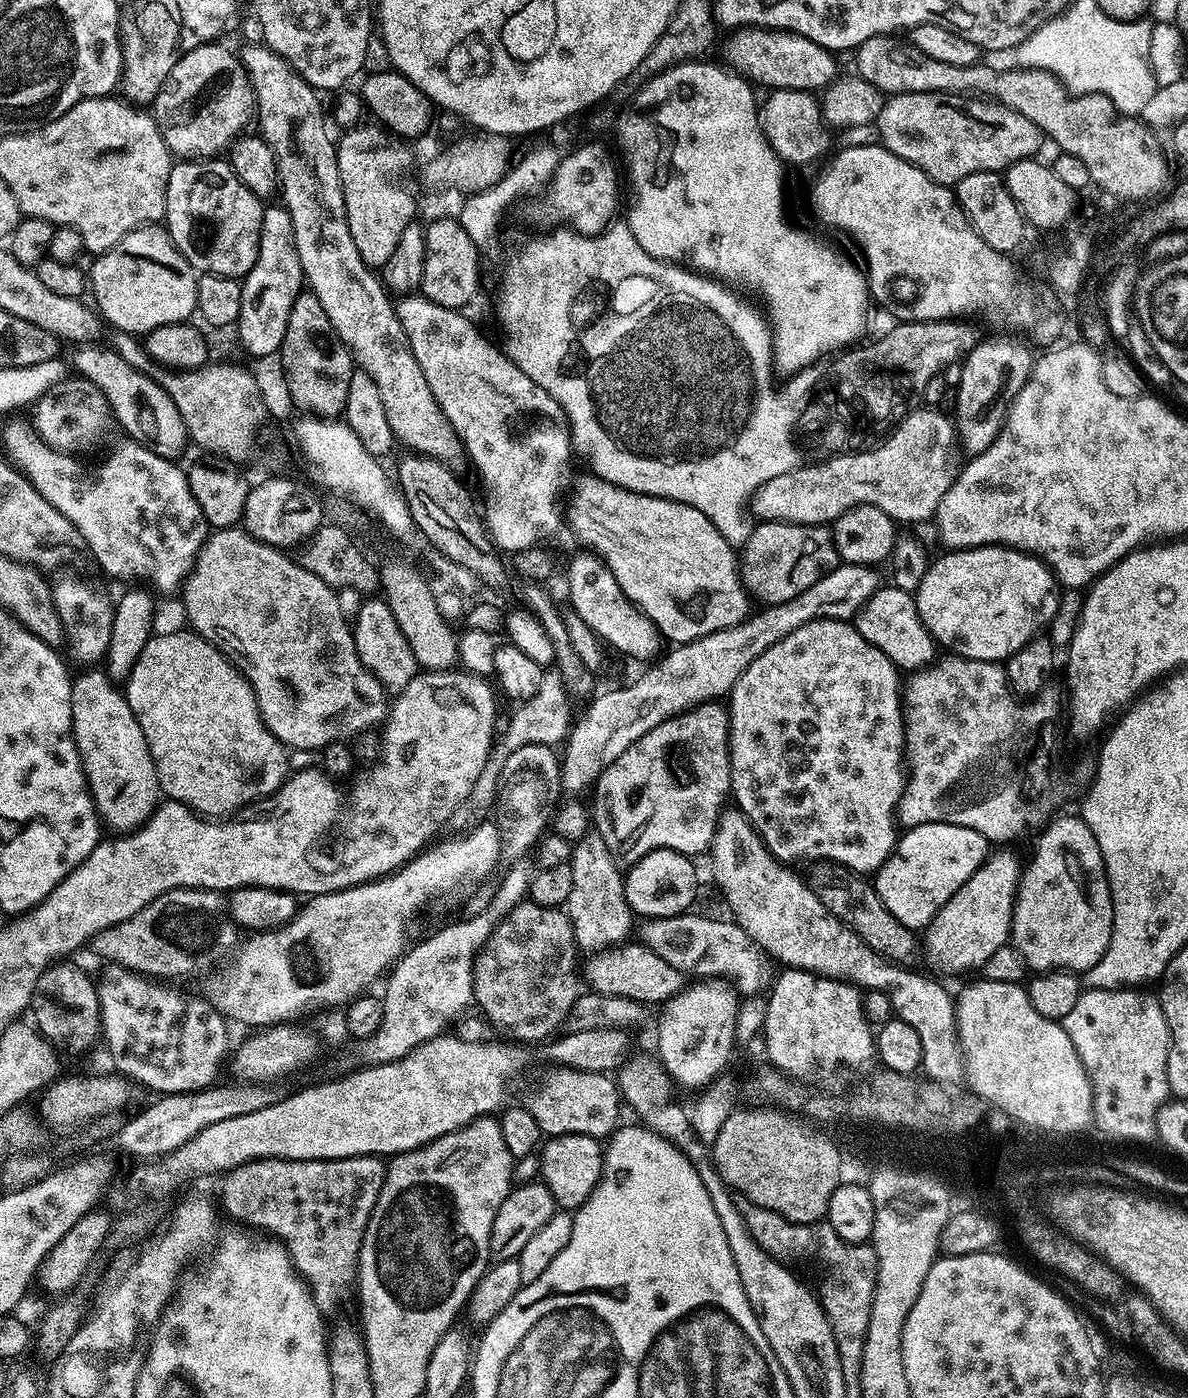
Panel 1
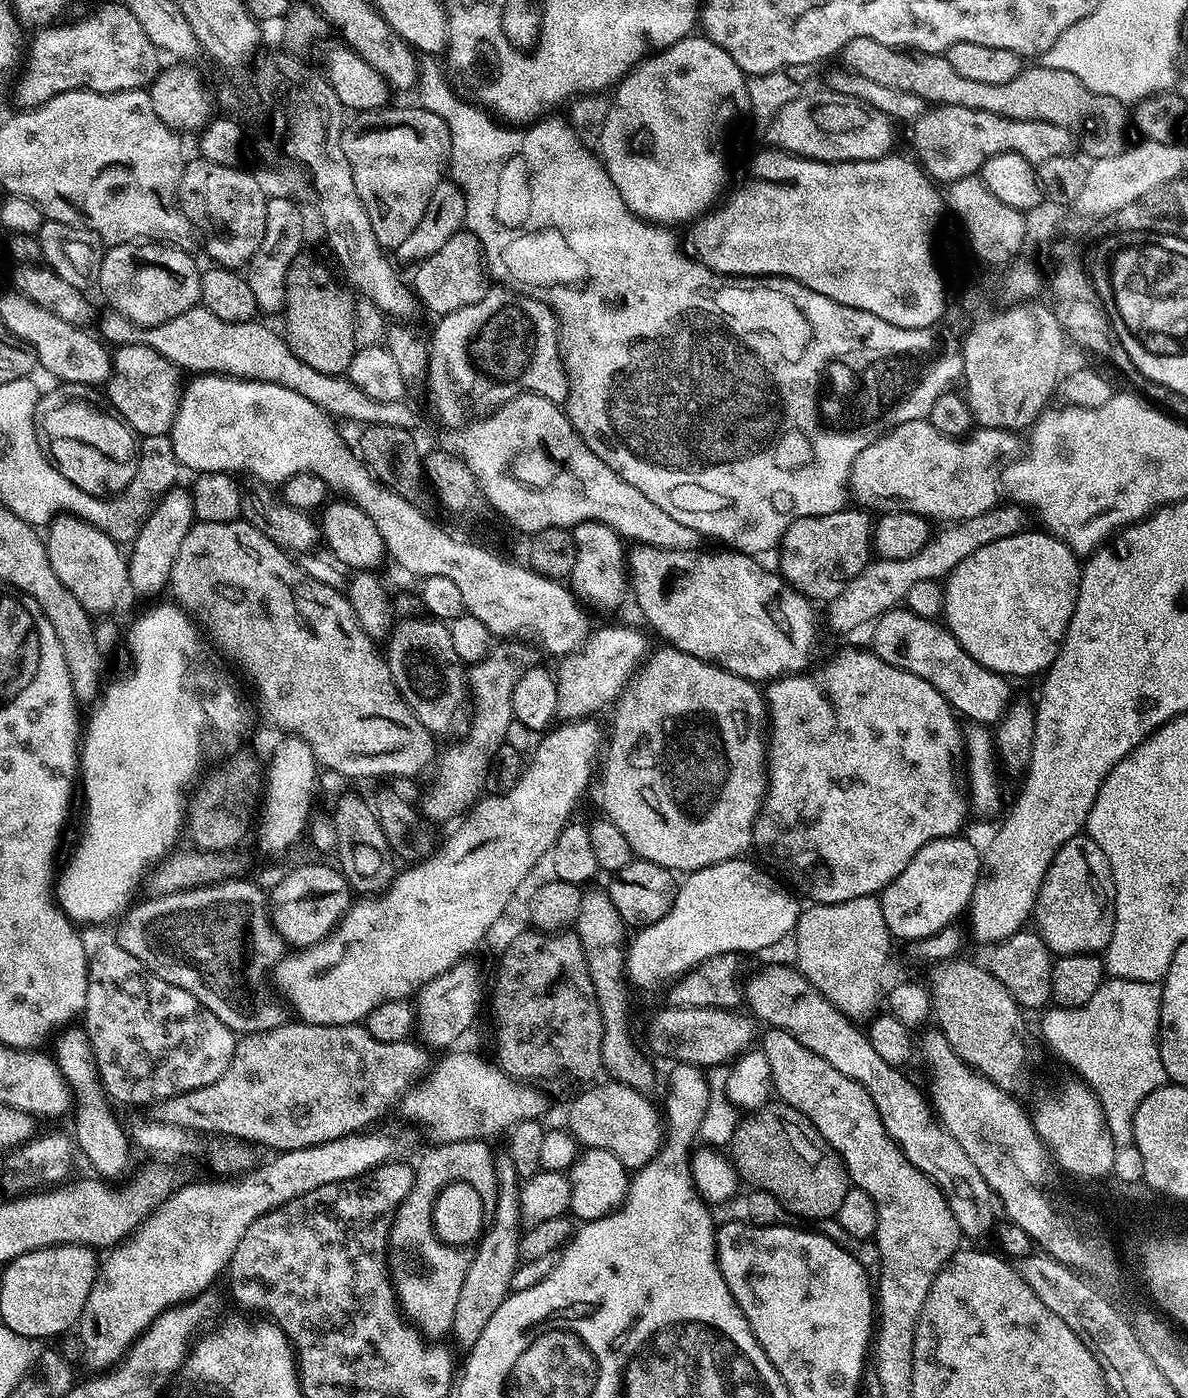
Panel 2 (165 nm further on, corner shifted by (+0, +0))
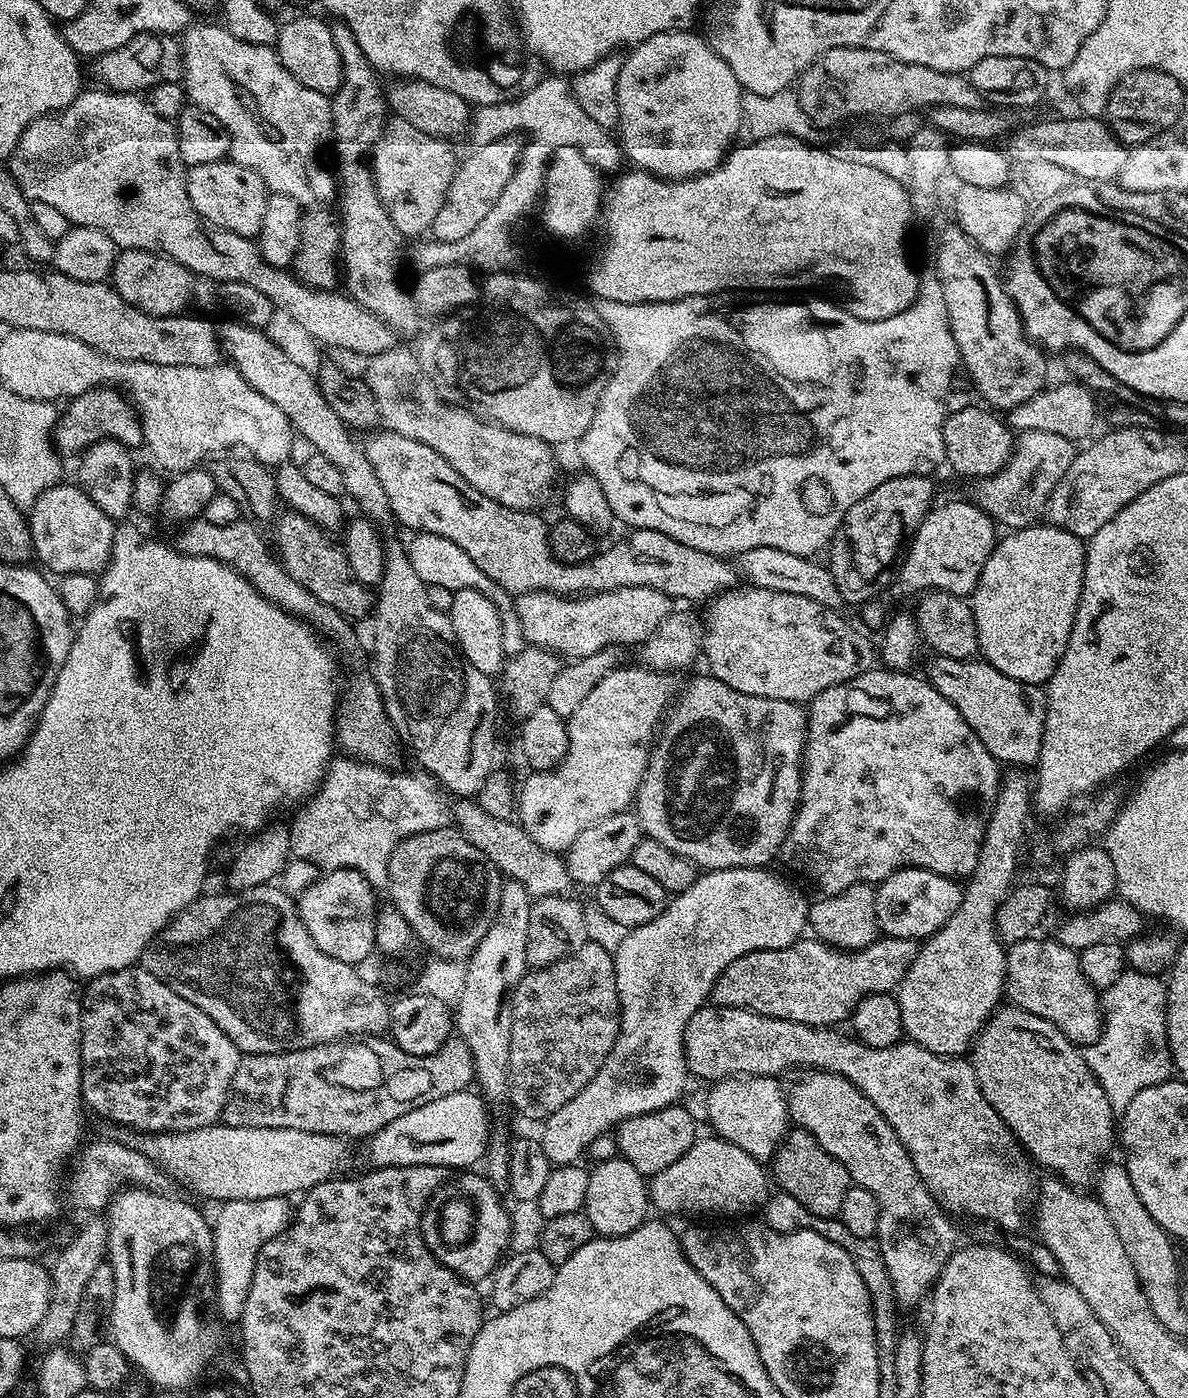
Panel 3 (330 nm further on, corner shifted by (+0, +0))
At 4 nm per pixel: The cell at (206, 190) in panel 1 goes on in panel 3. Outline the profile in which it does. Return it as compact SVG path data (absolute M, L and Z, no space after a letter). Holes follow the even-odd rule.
M225 158L218 162L193 164L187 169L186 175L190 202L194 202L194 210L198 210L203 220L234 234L259 237L270 193L254 170L246 170L246 166L238 166L238 162Z

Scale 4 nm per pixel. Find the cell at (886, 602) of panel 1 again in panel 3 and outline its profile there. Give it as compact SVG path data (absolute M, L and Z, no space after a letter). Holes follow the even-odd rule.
M932 658L928 664L926 679L956 707L958 714L962 714L962 718L966 718L970 730L974 730L974 734L978 734L982 746L986 746L986 750L990 750L990 754L997 762L1004 766L1035 765L1037 758L1040 757L1044 719L1046 718L1046 692L1041 685L1018 682L1014 678L1002 674L994 666L990 666L983 658L966 660Z

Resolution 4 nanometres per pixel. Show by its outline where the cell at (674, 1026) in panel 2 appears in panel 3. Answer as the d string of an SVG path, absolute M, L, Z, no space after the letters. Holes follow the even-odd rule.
M705 1006L696 1011L694 1018L690 1018L690 1022L686 1026L686 1034L684 1035L684 1053L686 1054L689 1073L691 1073L695 1079L697 1076L700 1080L708 1080L707 1082L726 1080L729 1076L779 1077L781 1074L793 1068L821 1068L824 1072L833 1072L842 1078L846 1078L857 1090L859 1090L859 1092L866 1094L866 1098L870 1098L870 1102L874 1102L874 1106L884 1115L886 1122L890 1122L894 1134L898 1134L902 1146L910 1154L910 1158L916 1167L916 1173L924 1179L926 1187L932 1190L932 1197L940 1203L941 1208L943 1208L945 1212L951 1214L953 1217L973 1216L976 1220L989 1220L990 1223L997 1224L997 1226L1004 1232L1018 1231L1024 1224L1024 1215L1026 1215L1027 1212L1029 1215L1030 1201L1034 1196L1034 1184L1032 1188L1032 1172L1028 1169L1029 1161L1026 1159L1025 1153L1022 1151L1016 1137L1013 1136L1012 1131L1004 1125L1002 1118L994 1110L994 1106L990 1106L990 1102L986 1102L986 1098L978 1086L978 1078L974 1074L971 1063L964 1058L939 1056L938 1054L934 1054L930 1050L926 1050L922 1046L918 1046L911 1042L901 1042L894 1046L886 1046L885 1048L871 1048L870 1046L866 1046L862 1041L853 1038L851 1035L848 1036L843 1036L843 1034L840 1033L840 1030L833 1030L831 1027L812 1028L808 1024L790 1022L789 1020L783 1020L782 1018L770 1018L769 1016L758 1014L757 1012L751 1012L745 1008L718 1008L715 1006Z

